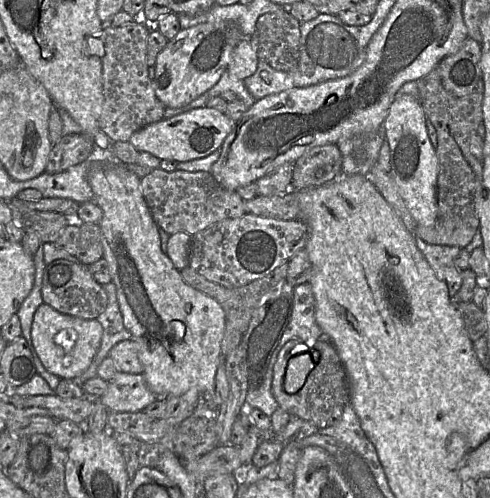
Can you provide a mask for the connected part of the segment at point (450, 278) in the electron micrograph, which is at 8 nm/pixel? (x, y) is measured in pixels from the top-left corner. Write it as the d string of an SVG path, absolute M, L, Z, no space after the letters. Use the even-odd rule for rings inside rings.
M415 234L415 241L418 249L423 254L436 275L448 287L452 298L458 293L462 285L462 271L457 268L455 259L461 251L458 246L441 244L430 244Z

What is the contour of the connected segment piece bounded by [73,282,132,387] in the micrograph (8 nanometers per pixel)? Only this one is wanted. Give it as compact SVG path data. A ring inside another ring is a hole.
M110 282L102 285L102 287L108 298L105 310L97 317L103 328L103 334L99 349L90 366L83 373L73 378L73 381L80 387L88 379L97 375L100 363L109 354L110 349L115 344L123 340L132 339L132 334L124 326L115 284Z

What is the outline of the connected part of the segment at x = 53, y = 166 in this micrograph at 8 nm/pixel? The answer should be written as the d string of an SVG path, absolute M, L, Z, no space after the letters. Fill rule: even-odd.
M67 134L52 145L46 171L56 174L87 160L93 150L93 139L84 134Z

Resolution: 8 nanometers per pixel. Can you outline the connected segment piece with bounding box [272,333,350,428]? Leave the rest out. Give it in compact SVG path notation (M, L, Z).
M324 333L320 336L310 354L314 362L313 369L307 376L303 387L296 393L289 393L283 386L284 375L289 359L300 353L301 348L309 351L309 347L300 339L291 339L279 350L273 368L272 392L279 407L292 416L314 423L318 428L329 426L329 418L333 408L350 402L350 384L348 375L338 351L330 337Z

